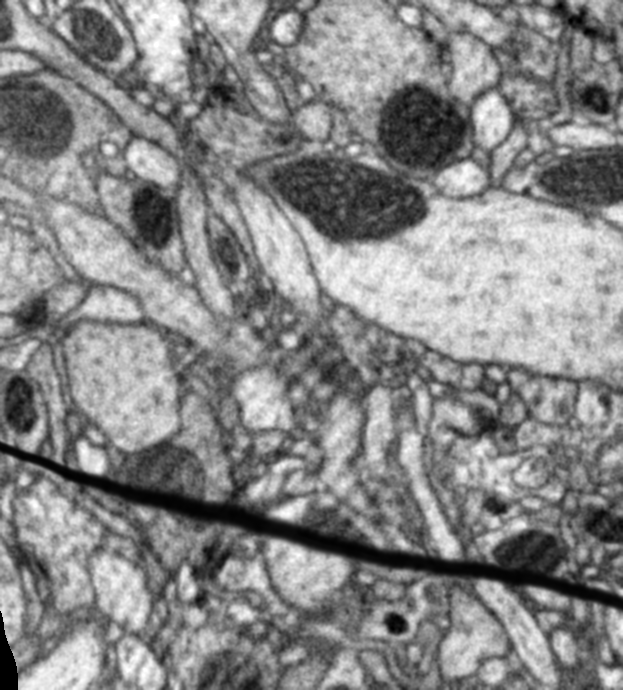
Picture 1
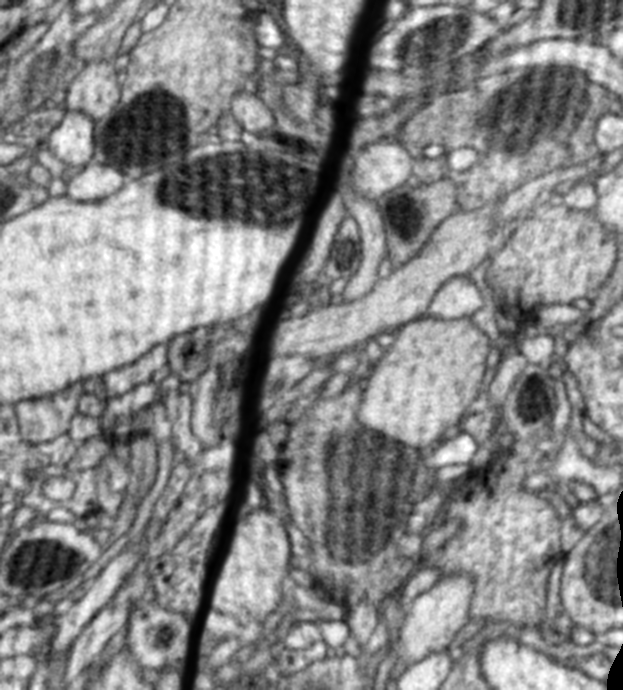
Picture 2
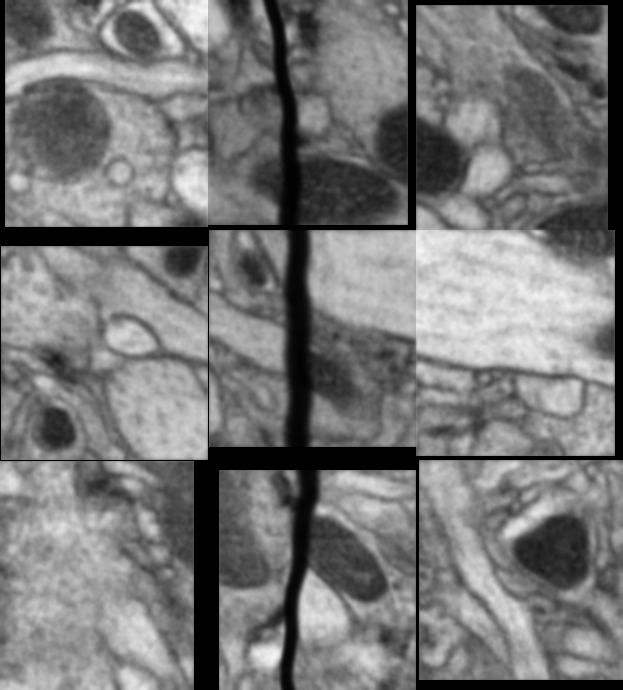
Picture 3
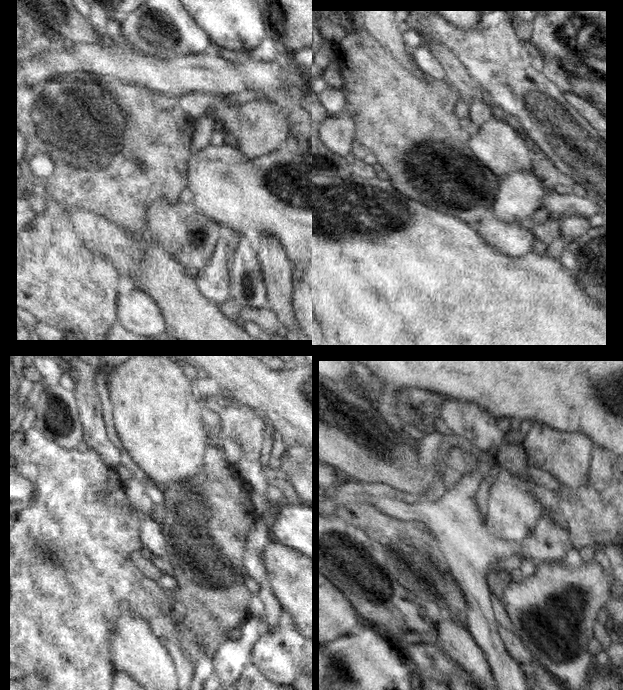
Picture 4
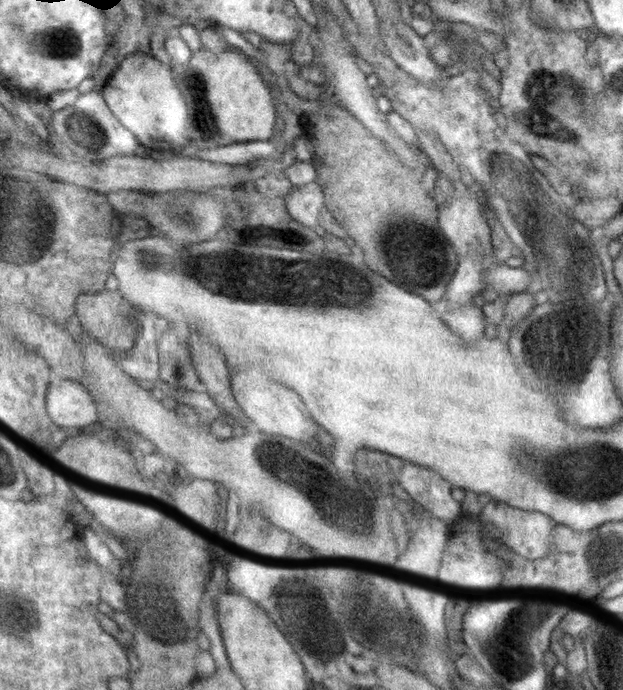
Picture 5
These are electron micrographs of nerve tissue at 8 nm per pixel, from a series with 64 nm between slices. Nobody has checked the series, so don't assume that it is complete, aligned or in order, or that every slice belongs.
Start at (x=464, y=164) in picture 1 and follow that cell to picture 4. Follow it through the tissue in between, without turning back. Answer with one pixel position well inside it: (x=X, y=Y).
(x=513, y=239)

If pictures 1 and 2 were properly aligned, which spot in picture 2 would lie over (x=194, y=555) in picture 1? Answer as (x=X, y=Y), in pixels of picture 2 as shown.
(x=356, y=586)

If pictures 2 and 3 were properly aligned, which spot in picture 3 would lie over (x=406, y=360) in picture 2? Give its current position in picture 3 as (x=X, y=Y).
(x=185, y=394)

